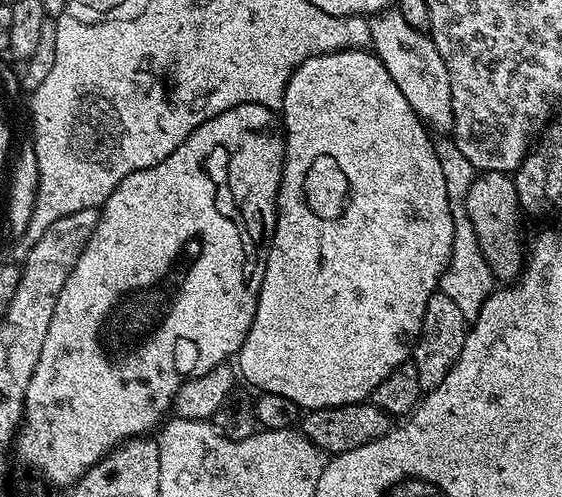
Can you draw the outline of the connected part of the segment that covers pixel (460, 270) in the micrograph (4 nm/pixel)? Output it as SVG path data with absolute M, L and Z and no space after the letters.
M438 138L434 140L434 149L436 150L436 158L440 158L440 166L444 170L444 182L448 186L448 198L450 199L450 209L452 210L452 254L450 261L447 262L442 277L438 283L438 291L448 294L448 298L452 298L452 302L456 302L460 314L464 314L464 318L468 322L477 320L482 303L490 297L490 293L495 291L496 277L494 272L488 266L488 262L484 258L484 254L480 250L480 242L476 238L476 230L472 228L472 222L468 216L466 209L466 195L474 177L476 170L472 166L472 162L468 162L464 158L464 154L460 154L460 150L449 139Z

